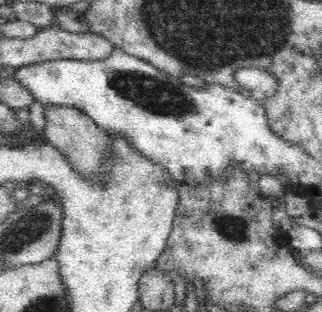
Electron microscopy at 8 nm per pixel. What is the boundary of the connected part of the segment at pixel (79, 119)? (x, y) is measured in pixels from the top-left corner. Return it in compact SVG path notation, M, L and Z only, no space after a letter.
M46 105L46 124L42 135L53 144L82 178L94 178L102 158L108 154L112 141L90 117L79 109L60 105Z

